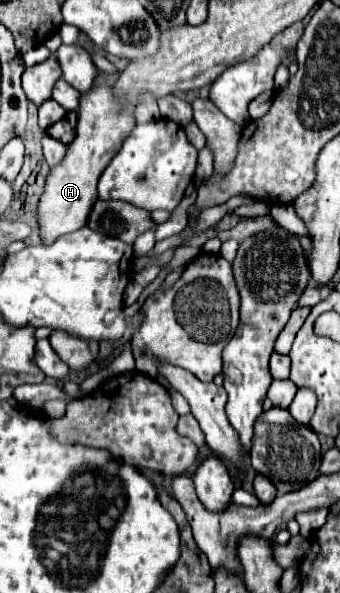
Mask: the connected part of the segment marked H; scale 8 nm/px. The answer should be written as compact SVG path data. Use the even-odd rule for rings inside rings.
M104 74L98 76L96 86L80 96L76 138L66 146L64 158L50 168L46 176L46 186L38 202L38 226L42 244L52 244L60 236L70 234L86 226L88 214L98 200L98 178L120 150L122 142L134 128L134 108L124 106L122 100L114 98L112 88L106 86Z

